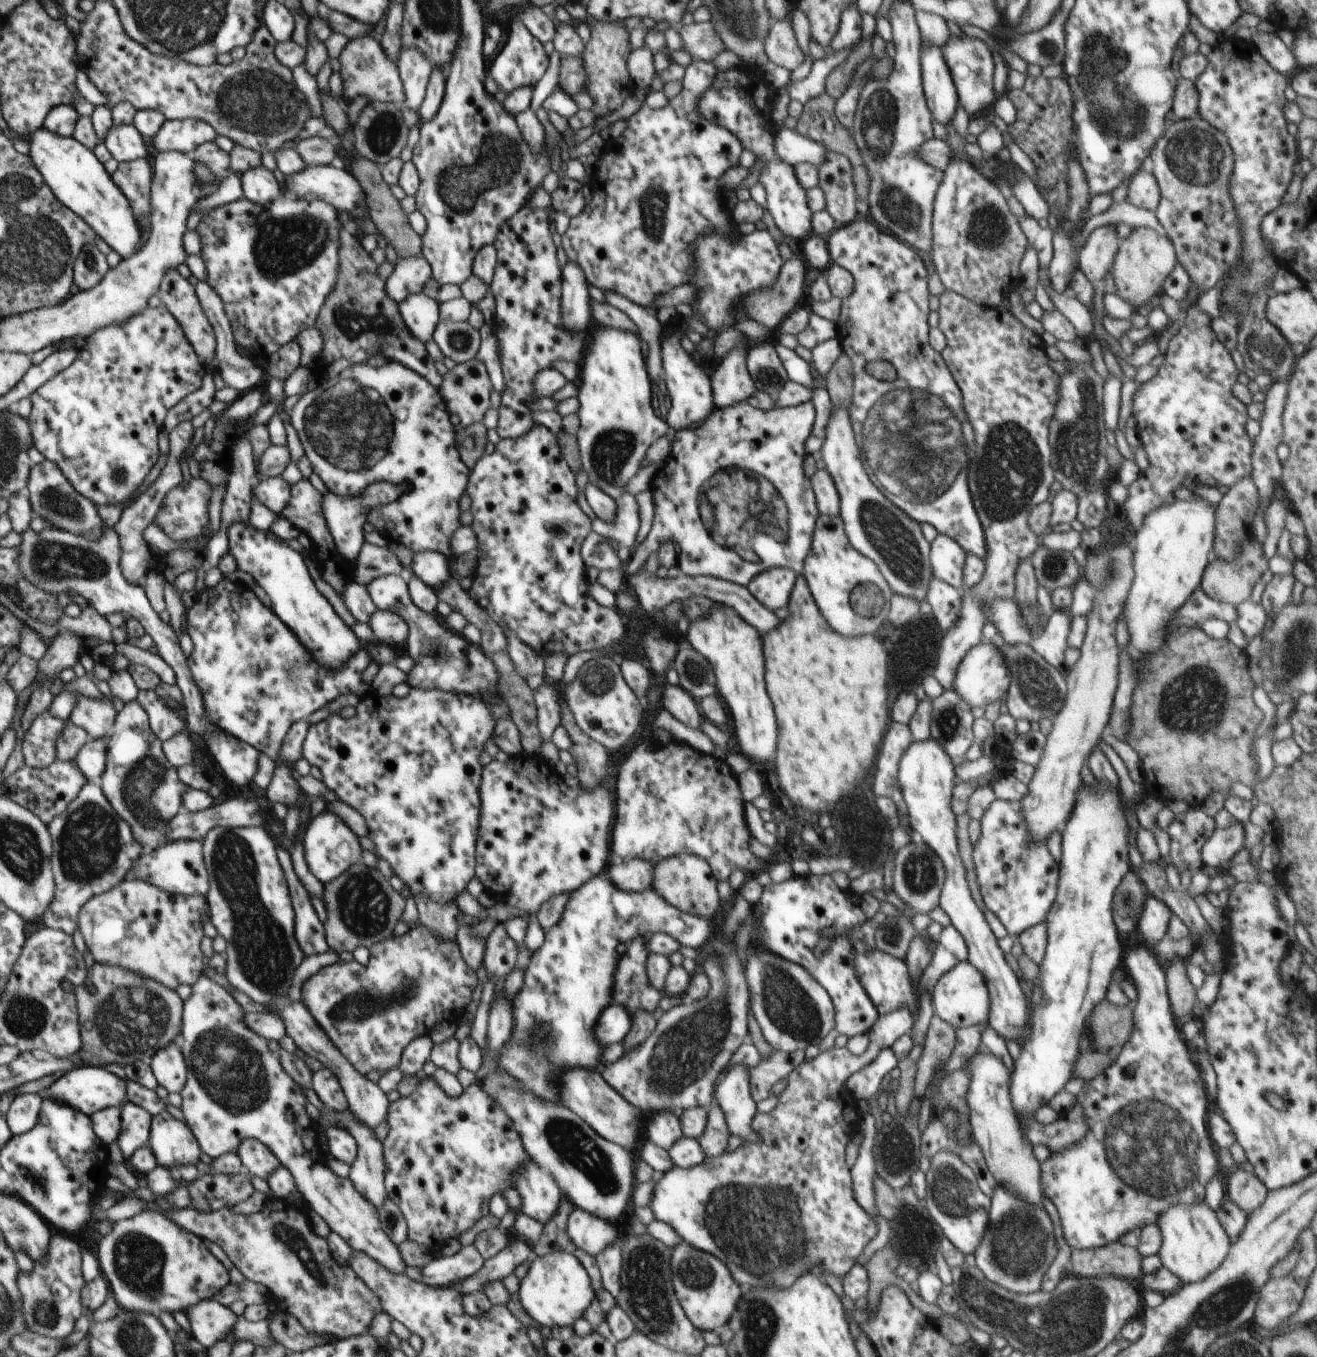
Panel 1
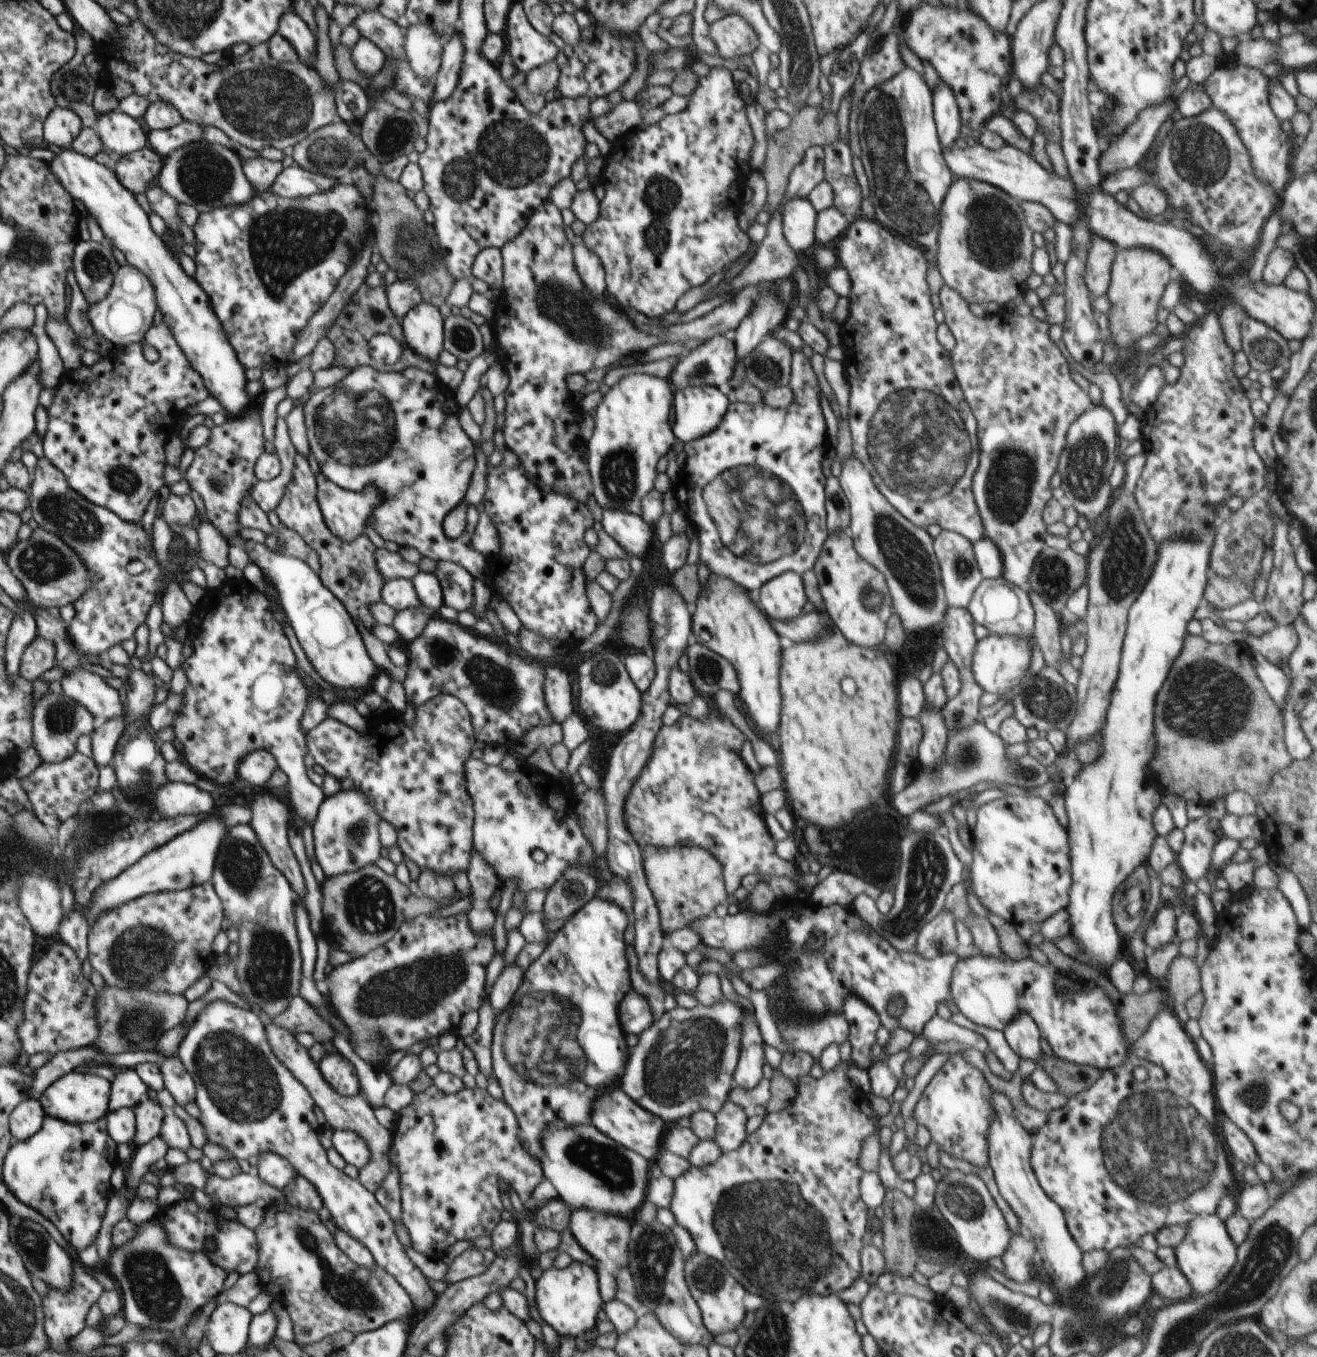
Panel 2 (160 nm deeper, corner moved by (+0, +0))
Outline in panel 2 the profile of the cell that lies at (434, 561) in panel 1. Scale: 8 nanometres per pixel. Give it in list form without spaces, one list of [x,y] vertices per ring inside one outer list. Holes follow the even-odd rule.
[[[439,561],[434,576],[442,588],[444,605],[458,612],[473,609],[472,582],[475,579],[463,567],[451,561]]]

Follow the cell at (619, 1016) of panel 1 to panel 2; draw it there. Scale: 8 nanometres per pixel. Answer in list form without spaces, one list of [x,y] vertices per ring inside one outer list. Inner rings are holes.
[[[634,990],[628,992],[618,1006],[620,1024],[626,1034],[640,1034],[654,1022],[648,1000]]]

